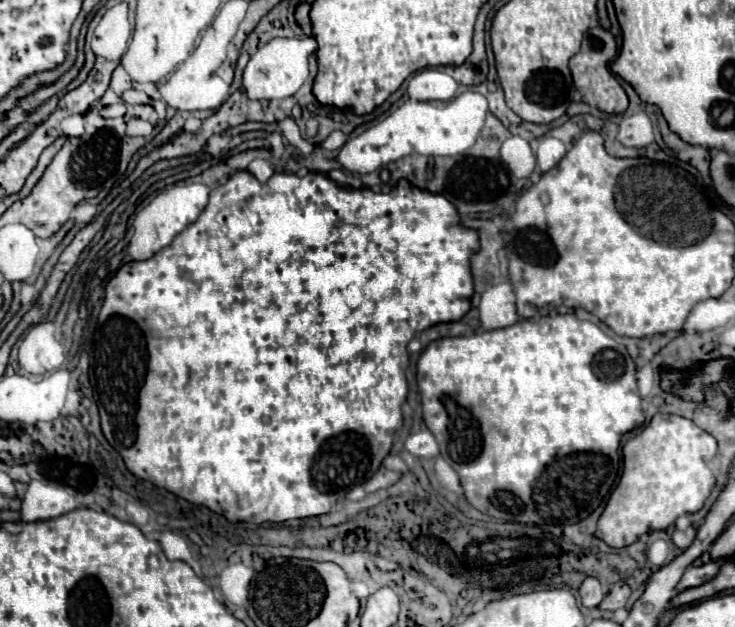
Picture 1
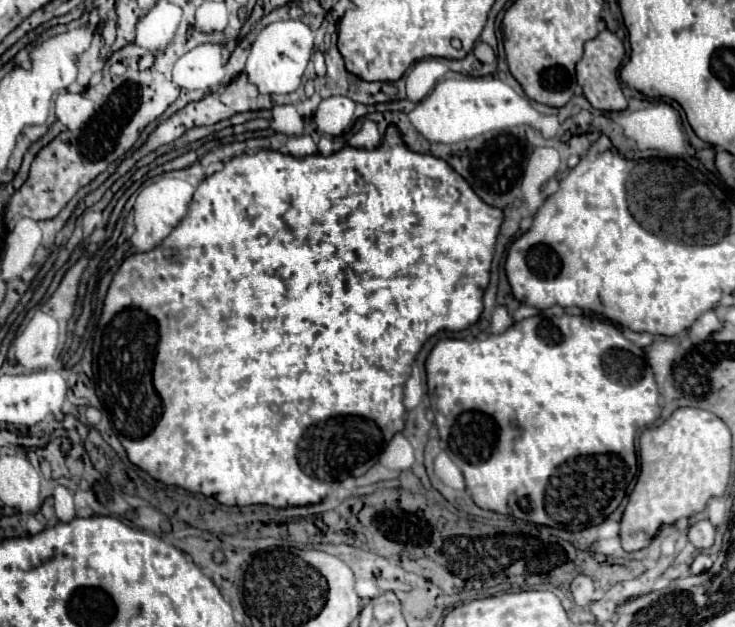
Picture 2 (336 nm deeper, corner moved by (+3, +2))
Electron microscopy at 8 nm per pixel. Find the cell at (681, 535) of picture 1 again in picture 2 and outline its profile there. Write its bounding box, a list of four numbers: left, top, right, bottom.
[689,521,715,549]

